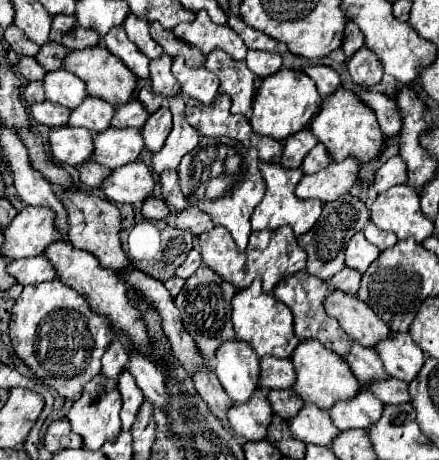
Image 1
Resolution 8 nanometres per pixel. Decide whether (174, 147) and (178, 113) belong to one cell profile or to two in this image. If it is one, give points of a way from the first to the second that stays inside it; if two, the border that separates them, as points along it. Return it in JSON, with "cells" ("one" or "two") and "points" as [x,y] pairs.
{"cells":"one","points":[[177,130]]}

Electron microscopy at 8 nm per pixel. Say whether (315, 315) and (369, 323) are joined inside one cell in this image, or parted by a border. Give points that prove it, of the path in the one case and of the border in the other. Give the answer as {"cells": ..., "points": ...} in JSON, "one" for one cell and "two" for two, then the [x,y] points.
{"cells":"two","points":[[332,289],[332,292],[323,302],[325,312],[330,317],[336,318],[341,328],[354,341]]}

